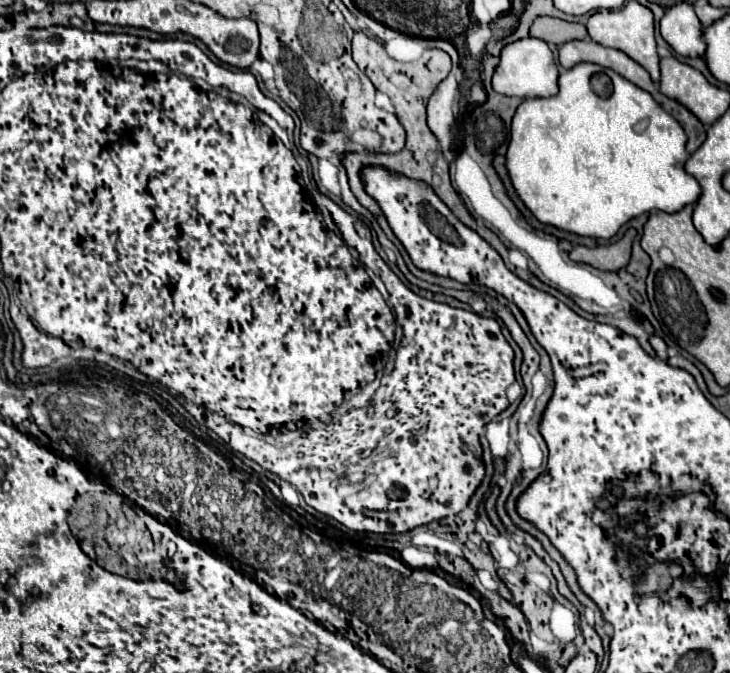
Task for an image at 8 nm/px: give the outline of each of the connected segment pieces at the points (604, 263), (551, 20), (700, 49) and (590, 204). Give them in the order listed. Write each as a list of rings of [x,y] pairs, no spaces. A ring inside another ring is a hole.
[[[628,229],[624,233],[624,237],[612,245],[604,245],[604,247],[574,247],[570,251],[570,259],[576,263],[588,263],[600,271],[618,271],[622,267],[628,265],[630,261],[630,249],[632,249],[632,239],[634,239],[636,231]]]
[[[540,17],[532,23],[530,35],[544,39],[552,47],[560,47],[572,39],[588,39],[588,31],[580,23],[568,23],[556,17]]]
[[[690,3],[670,7],[660,21],[660,33],[664,41],[684,57],[702,57],[706,51],[702,23]]]
[[[578,63],[576,67],[562,71],[560,73],[560,93],[548,99],[524,99],[520,103],[520,107],[516,109],[516,115],[512,119],[512,131],[510,131],[510,145],[508,145],[508,153],[506,153],[506,167],[512,179],[512,185],[516,189],[516,193],[520,195],[520,199],[524,201],[524,205],[534,213],[534,217],[546,225],[554,225],[562,231],[570,231],[576,235],[584,235],[584,237],[594,237],[594,239],[610,239],[618,233],[618,229],[630,221],[636,215],[648,213],[648,211],[664,211],[664,213],[676,213],[686,205],[694,205],[702,193],[698,181],[686,173],[684,163],[688,159],[686,153],[686,133],[680,127],[680,123],[666,113],[648,91],[636,87],[634,83],[630,83],[628,79],[624,79],[622,75],[614,73],[608,67],[602,65],[594,65],[594,63]]]

